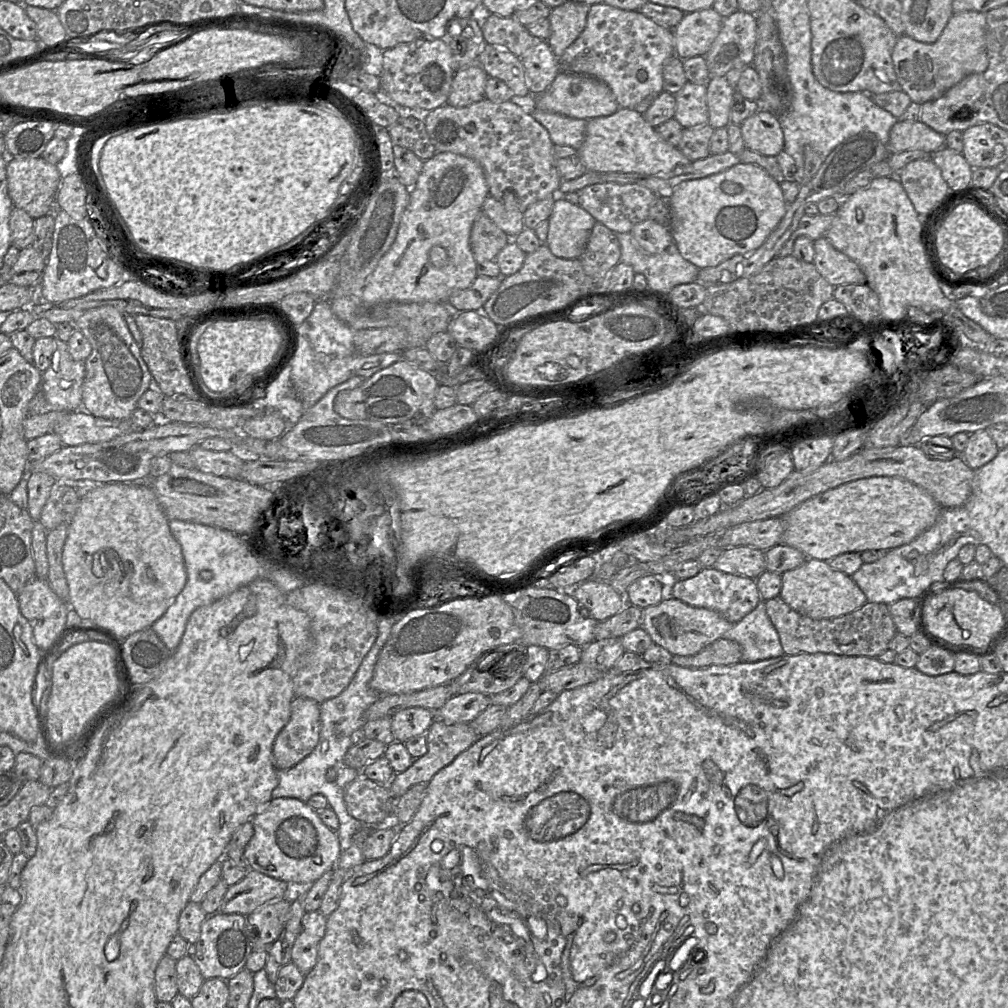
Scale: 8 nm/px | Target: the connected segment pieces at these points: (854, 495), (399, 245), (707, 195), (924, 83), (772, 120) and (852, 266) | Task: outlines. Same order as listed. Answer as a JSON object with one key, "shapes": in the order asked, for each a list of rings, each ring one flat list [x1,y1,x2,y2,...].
{"shapes":[[[873,476,868,478,862,478,842,484,836,488,818,494,802,502,783,517,778,517,778,518,783,518,785,521,785,530,782,534,780,544,784,544,801,551,807,556,808,559,817,559,826,562,829,562,833,558,844,553,857,552,861,554,866,550,889,551,890,549,894,549,910,543,915,538,920,536,923,532,925,532,928,528,930,528,936,522,940,514,941,508,942,507,940,507,940,505,927,491,925,491,923,488,917,486,916,484,908,480,898,477,887,477,887,476]],[[452,152,436,153,432,158,423,162,417,183,413,188,408,188,410,201,402,214,396,239,379,260,361,290,363,302,369,304,447,303,447,298,453,291,468,288,478,276,470,247,470,233,474,220,480,212,483,212,483,203,489,196,484,171,475,160]],[[741,163,735,164,728,169,716,174,712,174,703,178,697,178,692,180,685,180,680,182,671,192,670,197,666,199,670,208,670,221,669,230,673,237,673,242,676,245,681,256,692,264,696,265,699,269,713,267,723,262,726,259,735,255,747,256,758,247,760,247,770,233,775,229,780,220,783,218,786,204,780,184,774,180,762,167,756,164]],[[965,11,952,15,934,43,917,41,907,35,898,36,892,52,897,80,912,102,923,104,944,95,966,76,982,73,988,67,986,48,986,13]],[[765,108,747,117,740,124,745,148,765,156,776,156,784,150,784,135,778,116]],[[826,236,814,241,813,264,820,275,834,287,866,283,866,277,859,266,837,250]]]}

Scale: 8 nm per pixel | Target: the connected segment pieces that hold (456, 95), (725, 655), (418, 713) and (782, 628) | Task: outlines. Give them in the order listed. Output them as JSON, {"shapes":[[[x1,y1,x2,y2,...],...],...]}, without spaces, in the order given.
{"shapes":[[[478,62,457,69,446,104,459,108,482,100,488,78]],[[720,638,699,653,691,656,674,655,672,663,687,668,707,668,712,665,733,665,742,661,740,645,732,640]],[[411,707,397,712,391,719,395,741,405,743,414,736,426,734,435,719,435,712,423,707]],[[780,596,764,601,766,613,776,629,785,655,827,653,840,656,878,657,889,649,897,629,889,605,867,602,861,608,836,618,815,620,788,606]]]}

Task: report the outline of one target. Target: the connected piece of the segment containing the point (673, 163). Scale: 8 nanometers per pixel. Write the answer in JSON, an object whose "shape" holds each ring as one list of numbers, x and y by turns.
{"shape":[[619,108,612,115,589,119,583,143,577,151,587,171,598,173,652,176,670,173,691,162,677,147,664,141,641,113,631,108]]}

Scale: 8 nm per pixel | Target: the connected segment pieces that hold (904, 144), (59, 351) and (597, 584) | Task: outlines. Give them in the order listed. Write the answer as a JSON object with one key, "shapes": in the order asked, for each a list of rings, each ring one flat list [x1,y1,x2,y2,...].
{"shapes":[[[898,119,889,133,886,144,888,154,906,150,921,150,927,154,945,147,945,135,919,121]],[[54,336,56,349,52,363,42,373,40,390,44,395,47,407,56,411,76,411,82,407,82,385,85,377,85,361,76,361,69,352,68,344]],[[588,579,570,592,580,606,588,609,589,617,598,622,617,614,625,605,630,605,624,603,621,594,615,591,607,581]]]}

